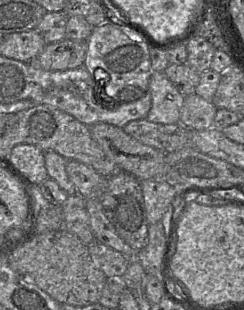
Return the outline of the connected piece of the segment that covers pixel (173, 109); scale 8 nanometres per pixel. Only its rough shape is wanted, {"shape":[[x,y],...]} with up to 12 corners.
{"shape":[[151,72],[146,119],[178,123],[185,96],[164,72]]}

